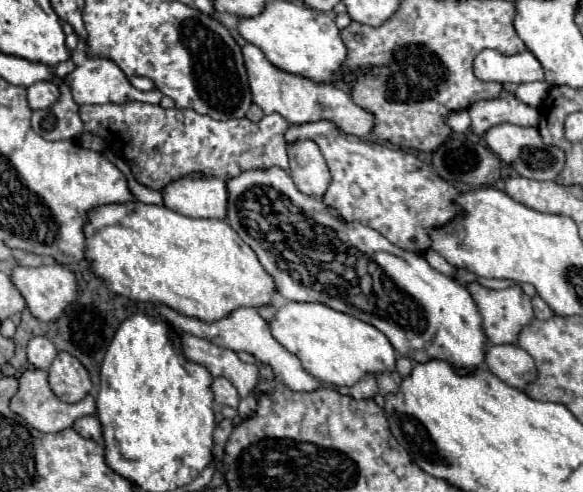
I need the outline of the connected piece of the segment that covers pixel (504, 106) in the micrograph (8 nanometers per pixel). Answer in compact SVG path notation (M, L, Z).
M505 95L491 101L479 101L469 107L471 129L477 135L483 135L489 127L501 123L513 123L519 127L537 127L539 111L527 107L515 95Z

